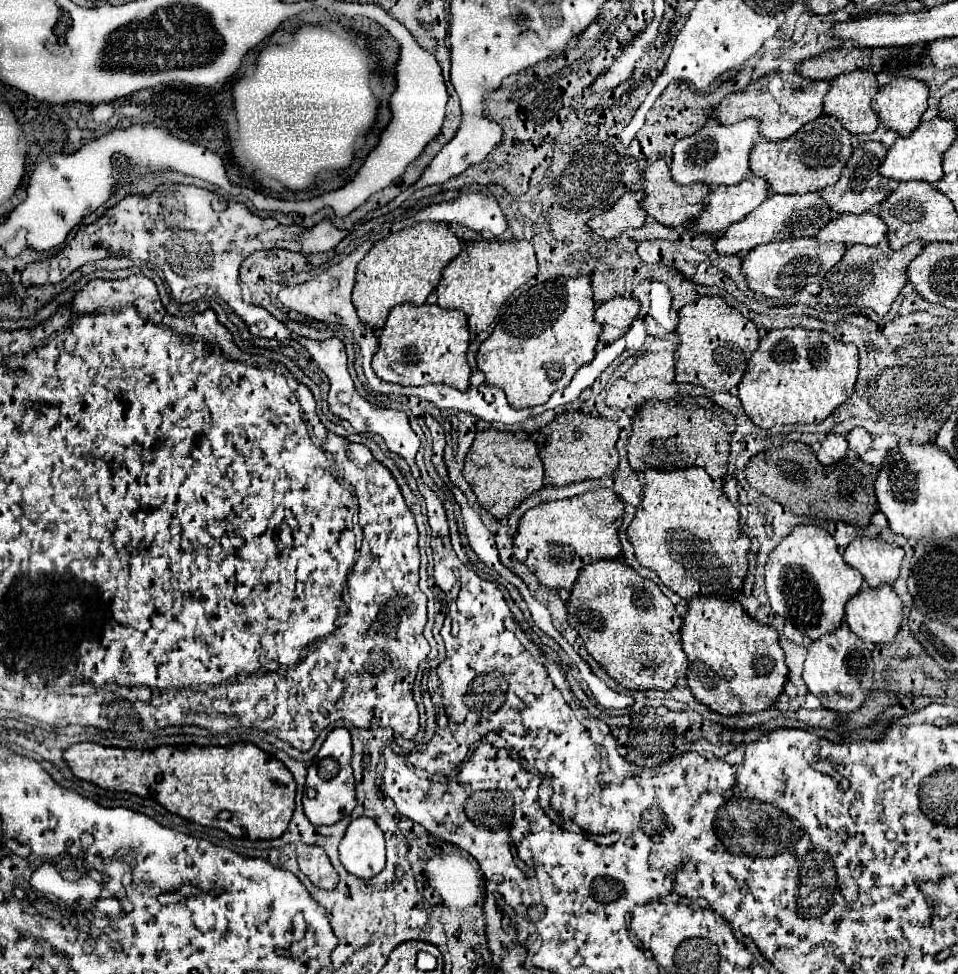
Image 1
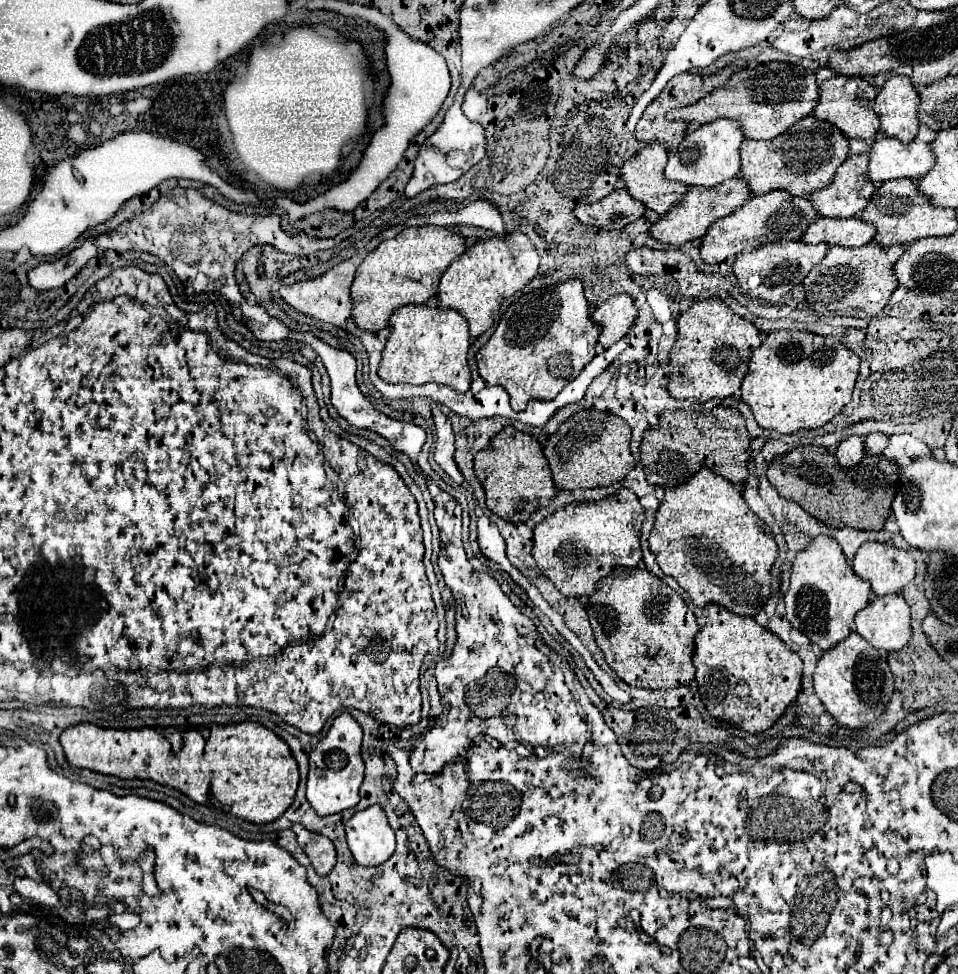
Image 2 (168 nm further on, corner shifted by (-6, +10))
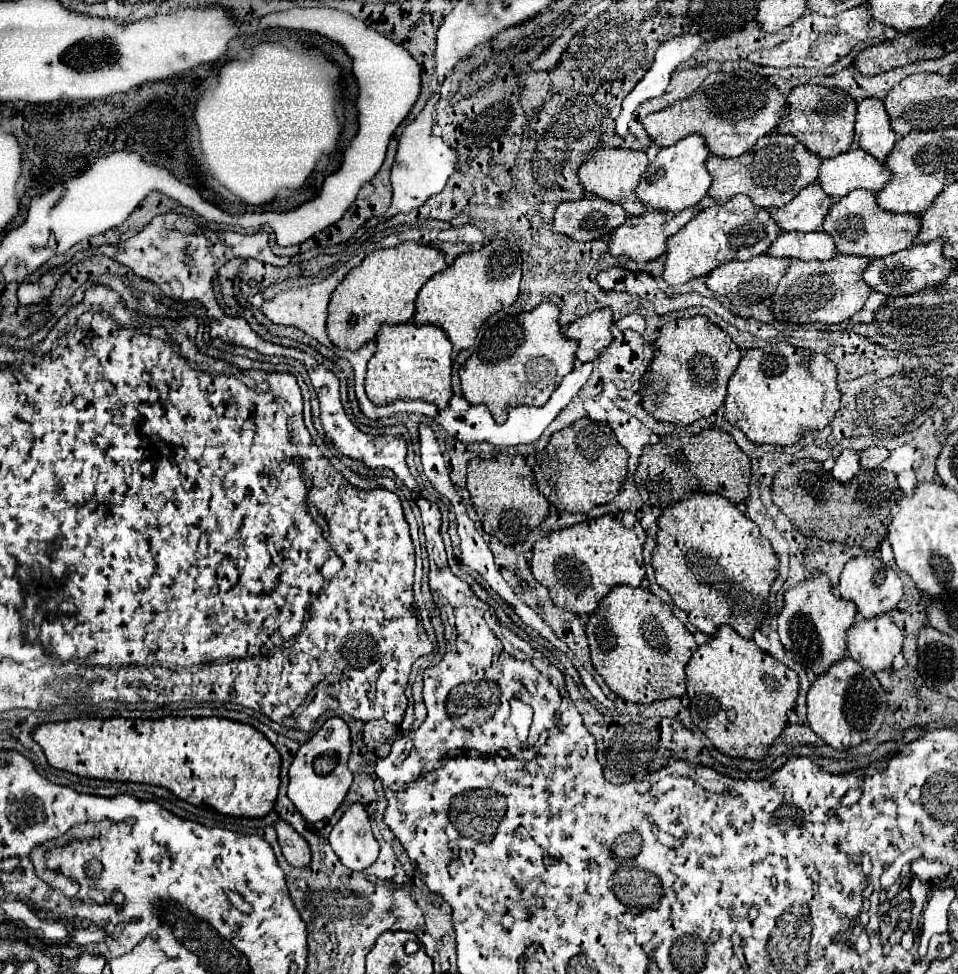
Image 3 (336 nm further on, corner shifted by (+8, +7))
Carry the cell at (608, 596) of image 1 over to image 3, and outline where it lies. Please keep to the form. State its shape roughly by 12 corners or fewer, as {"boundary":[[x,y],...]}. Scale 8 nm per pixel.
{"boundary":[[646,587],[590,615],[592,663],[630,703],[686,693],[694,635]]}

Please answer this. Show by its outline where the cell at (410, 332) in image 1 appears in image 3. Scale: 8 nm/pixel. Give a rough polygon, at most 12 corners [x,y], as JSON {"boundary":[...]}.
{"boundary":[[436,325],[382,327],[364,389],[374,405],[452,397]]}

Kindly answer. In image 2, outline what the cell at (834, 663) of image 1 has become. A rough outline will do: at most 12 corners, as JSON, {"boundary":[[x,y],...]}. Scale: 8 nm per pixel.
{"boundary":[[858,632],[820,656],[814,690],[838,724],[886,710],[894,678]]}

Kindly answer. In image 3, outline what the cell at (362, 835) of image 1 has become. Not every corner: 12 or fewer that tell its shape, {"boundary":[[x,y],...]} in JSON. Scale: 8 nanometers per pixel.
{"boundary":[[354,803],[328,841],[352,871],[378,857],[364,805]]}

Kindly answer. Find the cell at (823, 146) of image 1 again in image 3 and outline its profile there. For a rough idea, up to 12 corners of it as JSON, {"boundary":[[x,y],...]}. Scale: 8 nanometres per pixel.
{"boundary":[[766,135],[740,157],[706,159],[708,195],[756,207],[790,203],[820,157],[792,135]]}

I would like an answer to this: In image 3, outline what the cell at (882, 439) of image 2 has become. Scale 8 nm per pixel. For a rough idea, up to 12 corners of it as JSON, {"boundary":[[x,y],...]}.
{"boundary":[[884,447],[860,453],[862,469],[878,469],[890,457]]}

